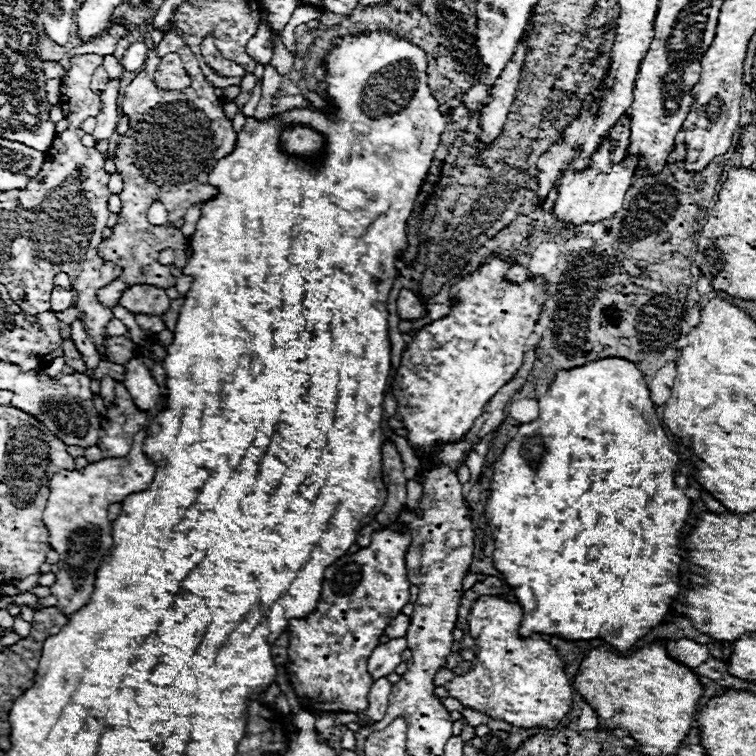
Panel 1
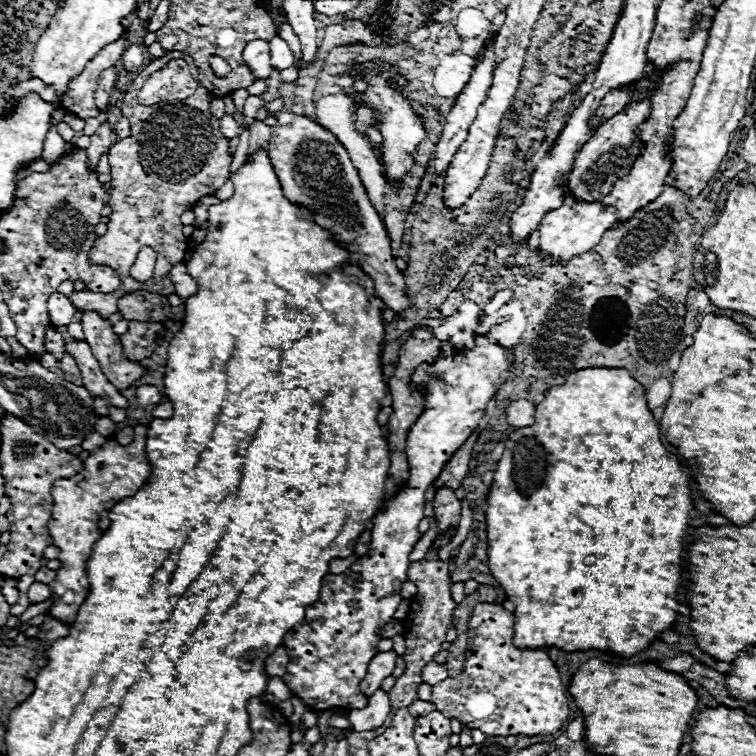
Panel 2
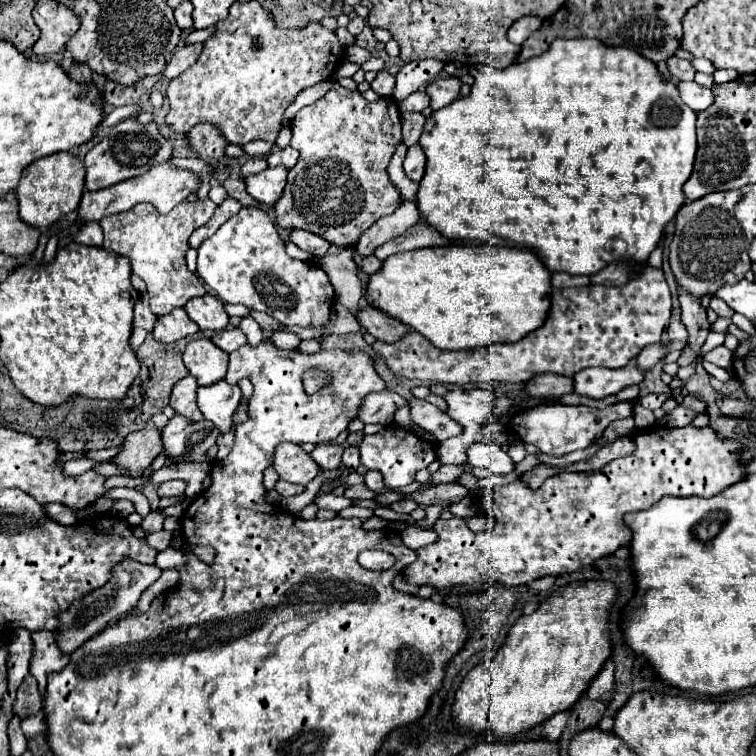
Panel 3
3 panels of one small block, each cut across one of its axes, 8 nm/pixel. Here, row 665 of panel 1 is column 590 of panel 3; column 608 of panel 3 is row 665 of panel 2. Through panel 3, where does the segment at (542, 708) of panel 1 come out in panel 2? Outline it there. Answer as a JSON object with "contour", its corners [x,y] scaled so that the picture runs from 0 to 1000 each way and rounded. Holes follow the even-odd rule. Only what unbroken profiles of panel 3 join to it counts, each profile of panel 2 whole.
{"contour":[[[632,799],[622,815],[622,854],[616,860],[616,876],[611,889],[603,897],[590,897],[579,905],[571,907],[571,921],[569,929],[577,934],[579,942],[590,944],[593,950],[603,950],[611,958],[616,958],[619,963],[632,963],[638,966],[643,974],[722,974],[722,971],[733,971],[743,963],[746,952],[754,944],[751,937],[751,918],[743,910],[743,899],[741,892],[733,881],[733,876],[725,870],[722,862],[717,860],[685,860],[677,852],[677,828],[680,828],[680,812],[669,810],[664,802],[659,799]],[[627,915],[651,915],[659,923],[659,934],[653,939],[653,944],[643,952],[630,952],[619,944],[616,939],[616,926],[622,918]]]}

